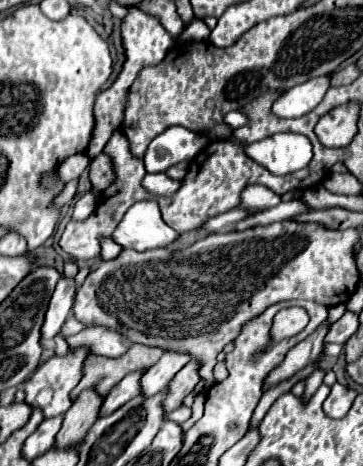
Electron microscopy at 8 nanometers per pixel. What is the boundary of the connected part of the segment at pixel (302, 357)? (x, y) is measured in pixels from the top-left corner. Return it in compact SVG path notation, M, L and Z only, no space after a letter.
M321 324L311 336L307 336L303 342L299 342L297 346L293 346L293 350L287 352L285 360L281 362L281 366L277 366L275 370L271 370L271 374L265 378L263 392L267 392L269 388L281 384L283 380L293 378L305 366L317 362L317 356L321 356L321 352L323 352L321 344L323 344L323 338L325 338L327 330L329 330L329 326Z

